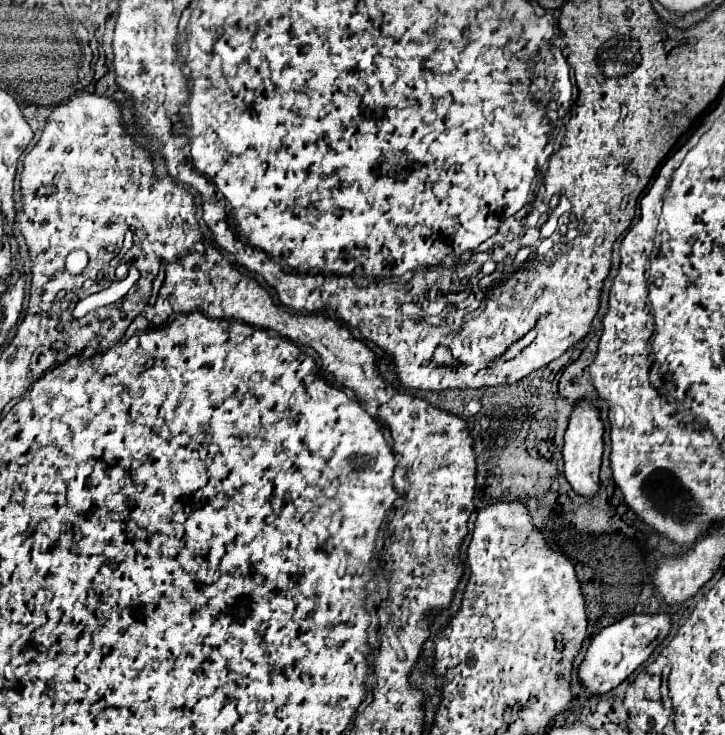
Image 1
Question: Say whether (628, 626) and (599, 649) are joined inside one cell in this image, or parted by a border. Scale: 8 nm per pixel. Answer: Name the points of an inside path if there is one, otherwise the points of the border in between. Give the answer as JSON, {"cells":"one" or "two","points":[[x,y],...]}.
{"cells":"one","points":[[612,635]]}

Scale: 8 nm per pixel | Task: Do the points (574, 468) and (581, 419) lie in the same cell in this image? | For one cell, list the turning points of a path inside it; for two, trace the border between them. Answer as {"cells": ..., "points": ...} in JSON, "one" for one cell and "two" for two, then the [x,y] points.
{"cells":"one","points":[[583,444]]}

